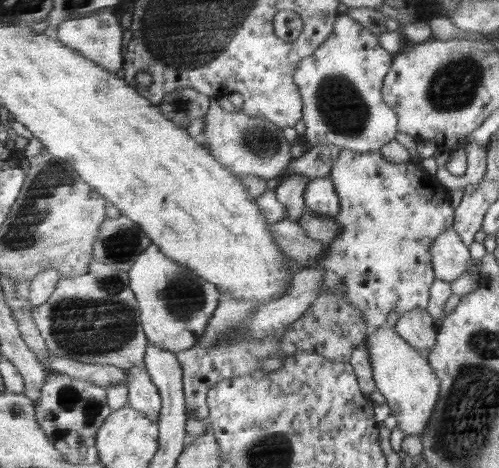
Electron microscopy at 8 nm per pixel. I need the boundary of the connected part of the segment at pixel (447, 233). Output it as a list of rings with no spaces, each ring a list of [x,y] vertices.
[[[452,226],[437,236],[430,247],[435,278],[450,283],[461,274],[470,272],[468,266],[471,256],[467,247],[461,242]]]

